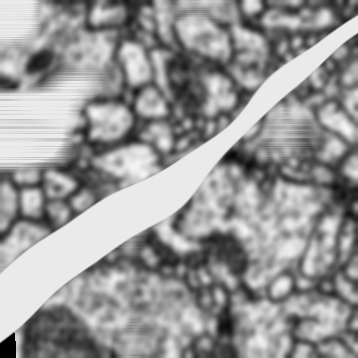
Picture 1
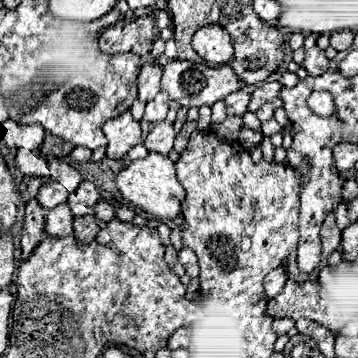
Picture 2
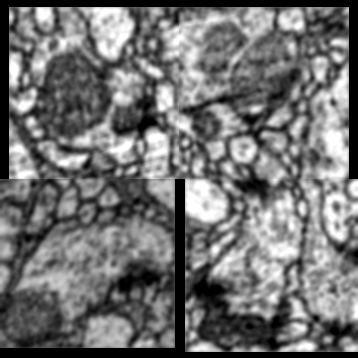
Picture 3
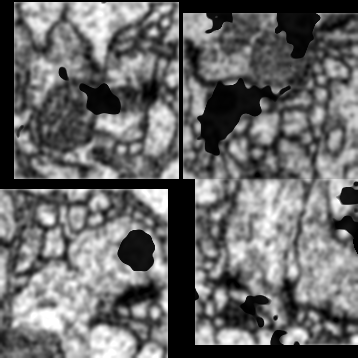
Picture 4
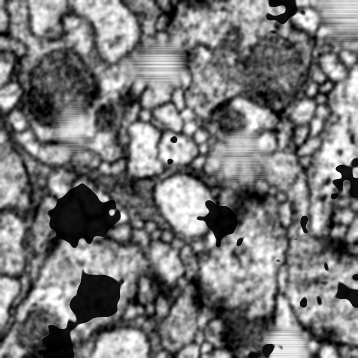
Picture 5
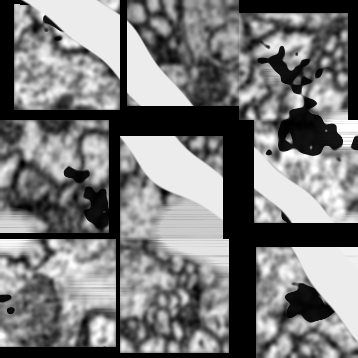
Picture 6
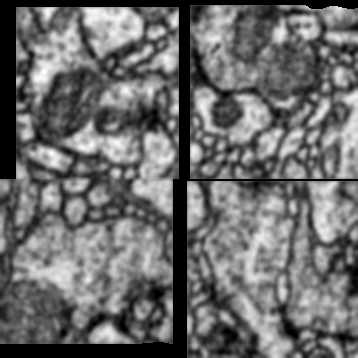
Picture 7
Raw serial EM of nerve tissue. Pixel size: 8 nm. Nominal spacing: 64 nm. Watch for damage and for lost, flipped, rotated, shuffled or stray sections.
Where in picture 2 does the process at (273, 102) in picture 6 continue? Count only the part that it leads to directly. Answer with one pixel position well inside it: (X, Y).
(236, 103)

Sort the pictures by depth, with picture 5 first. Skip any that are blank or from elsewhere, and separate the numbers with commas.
5, 3, 4, 7, 2, 1, 6

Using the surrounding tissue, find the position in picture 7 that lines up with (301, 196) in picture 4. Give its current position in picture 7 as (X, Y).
(288, 228)

